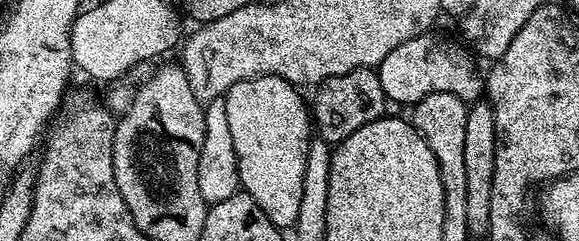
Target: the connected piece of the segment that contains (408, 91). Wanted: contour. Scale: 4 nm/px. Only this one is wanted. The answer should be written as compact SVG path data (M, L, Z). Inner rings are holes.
M436 34L410 37L410 41L402 41L398 49L386 53L378 68L385 100L415 105L422 97L430 97L430 93L454 93L454 97L471 105L485 94L485 76L475 63L473 52L463 42L455 43Z

